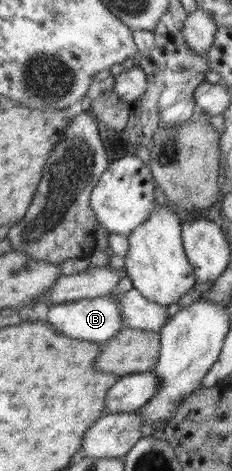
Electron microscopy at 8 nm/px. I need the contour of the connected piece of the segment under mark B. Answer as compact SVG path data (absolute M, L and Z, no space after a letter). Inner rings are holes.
M109 295L93 299L80 299L54 304L47 309L47 320L57 333L63 334L68 338L82 339L90 342L105 344L123 326L123 318L118 303Z

